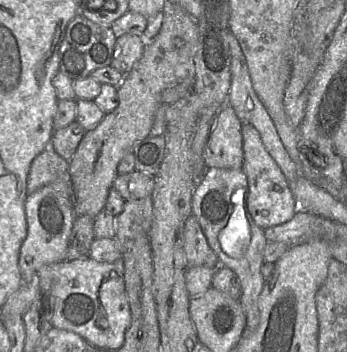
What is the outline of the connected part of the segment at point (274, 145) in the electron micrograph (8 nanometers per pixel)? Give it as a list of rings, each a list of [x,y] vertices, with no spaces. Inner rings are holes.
[[[230,31],[227,33],[227,44],[230,51],[231,71],[231,85],[227,103],[233,108],[235,114],[243,123],[249,123],[258,131],[265,149],[283,172],[290,187],[290,184],[294,183],[298,177],[297,166],[285,149],[275,123],[253,88],[246,57],[238,40]]]

